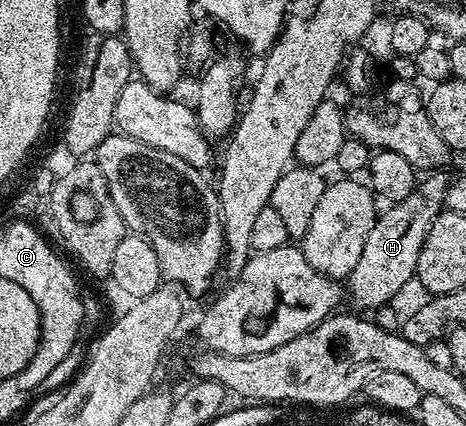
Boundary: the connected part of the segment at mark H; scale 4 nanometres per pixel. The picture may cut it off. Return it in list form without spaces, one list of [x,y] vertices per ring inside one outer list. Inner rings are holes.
[[[443,170],[428,172],[416,183],[415,188],[408,197],[401,201],[392,203],[387,209],[388,212],[380,211],[378,213],[375,225],[369,230],[368,237],[364,240],[364,250],[361,252],[361,258],[357,261],[357,266],[345,280],[345,292],[351,295],[351,300],[359,308],[370,310],[380,308],[383,304],[391,304],[394,296],[406,286],[412,283],[415,276],[415,267],[421,246],[427,237],[429,226],[438,218],[440,212],[444,211],[443,199],[449,183],[448,173]]]

